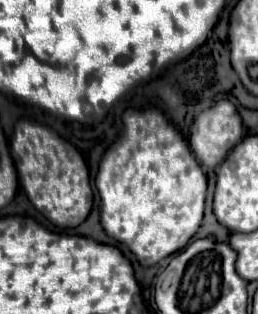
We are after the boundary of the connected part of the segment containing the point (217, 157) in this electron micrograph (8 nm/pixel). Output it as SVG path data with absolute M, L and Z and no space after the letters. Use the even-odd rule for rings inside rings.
M218 101L214 107L200 113L190 129L190 149L200 161L200 165L206 169L216 169L240 139L242 139L242 119L230 101Z

